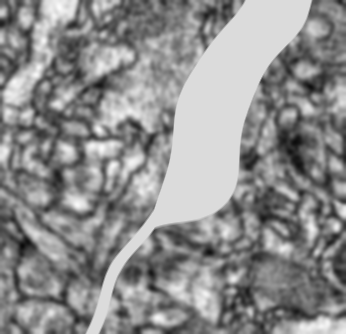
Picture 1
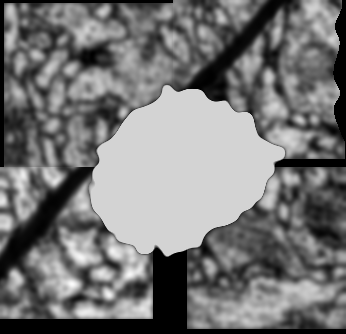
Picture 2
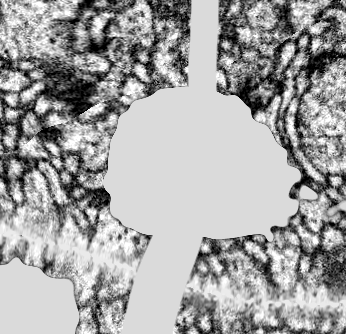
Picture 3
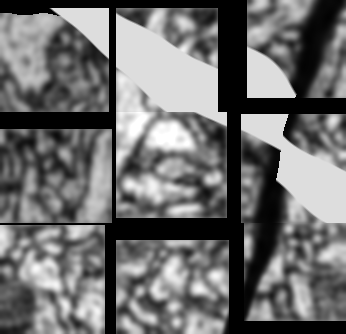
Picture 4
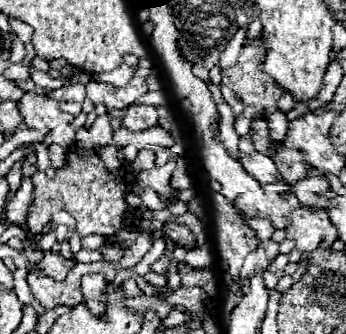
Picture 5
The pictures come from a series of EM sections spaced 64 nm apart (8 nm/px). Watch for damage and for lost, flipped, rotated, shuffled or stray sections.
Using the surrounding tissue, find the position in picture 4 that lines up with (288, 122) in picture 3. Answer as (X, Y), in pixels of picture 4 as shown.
(7, 165)

